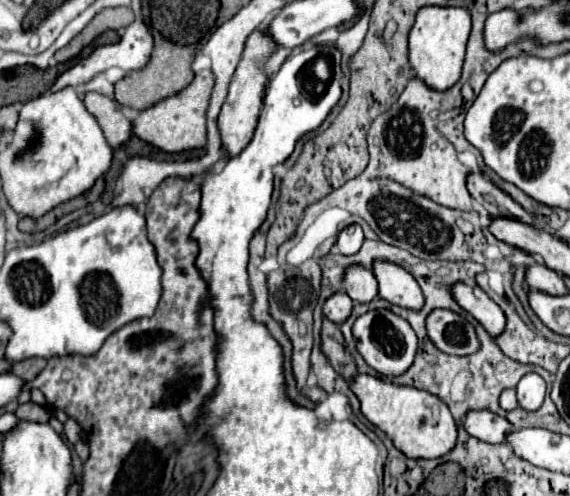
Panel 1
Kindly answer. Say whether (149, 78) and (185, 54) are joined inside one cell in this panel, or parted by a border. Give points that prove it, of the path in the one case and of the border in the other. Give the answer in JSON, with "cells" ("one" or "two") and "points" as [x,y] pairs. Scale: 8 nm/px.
{"cells":"one","points":[[167,64]]}

